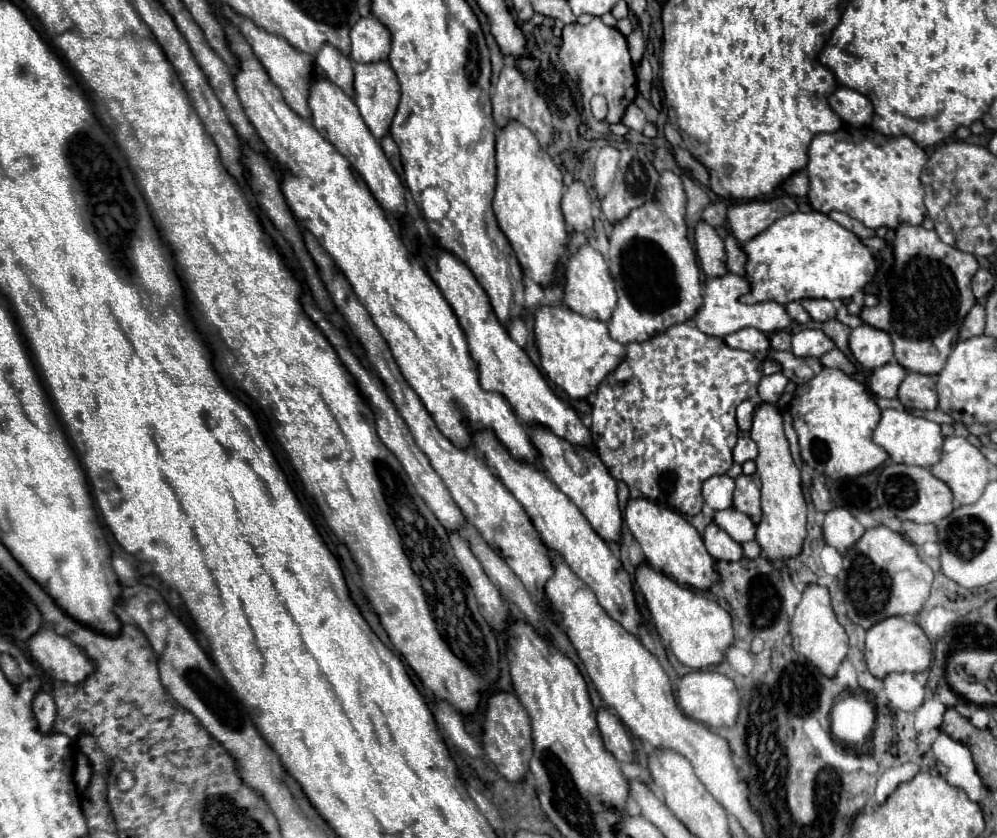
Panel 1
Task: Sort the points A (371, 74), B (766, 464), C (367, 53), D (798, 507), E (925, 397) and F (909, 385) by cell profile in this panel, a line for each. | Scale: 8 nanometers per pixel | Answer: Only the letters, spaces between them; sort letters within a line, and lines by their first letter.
A
B D
C
E F

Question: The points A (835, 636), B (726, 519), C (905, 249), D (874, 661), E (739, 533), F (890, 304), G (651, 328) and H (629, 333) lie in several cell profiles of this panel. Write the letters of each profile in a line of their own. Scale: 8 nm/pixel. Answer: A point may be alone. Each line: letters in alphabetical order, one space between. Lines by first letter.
A
B E
C F
D
G H

